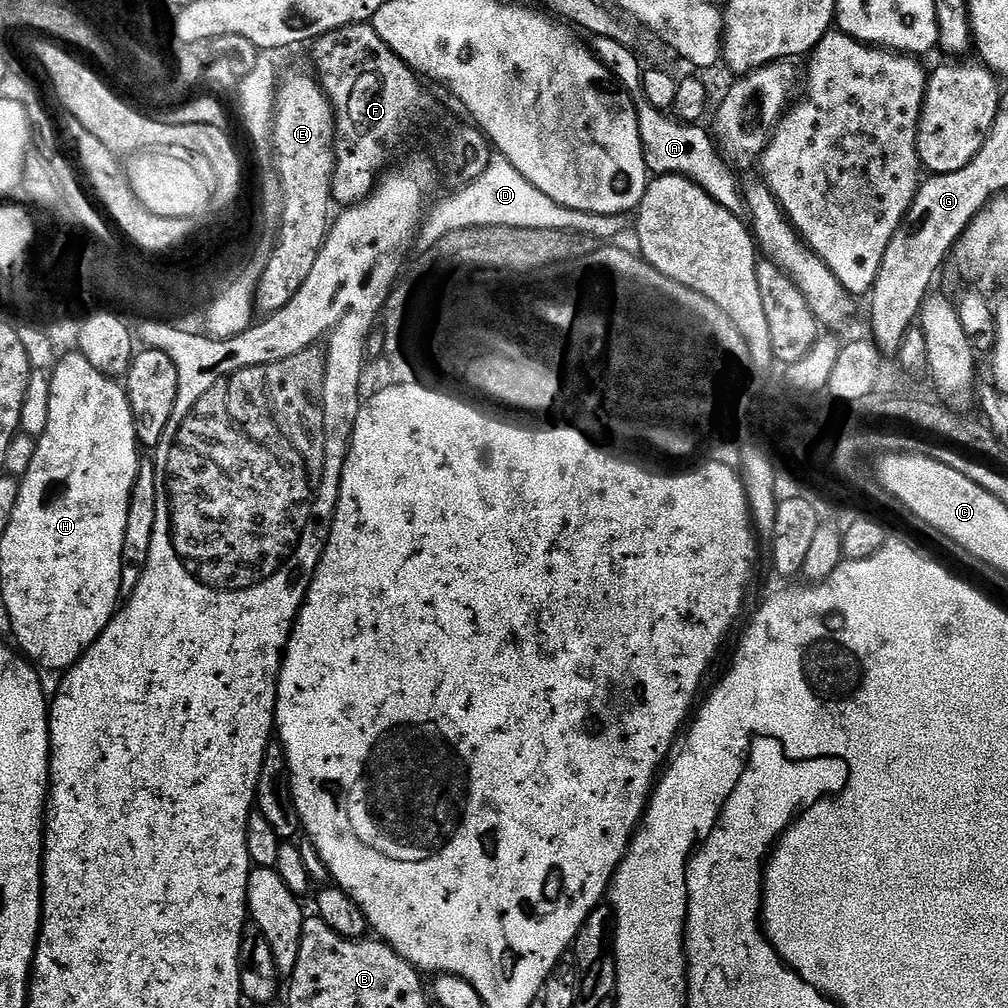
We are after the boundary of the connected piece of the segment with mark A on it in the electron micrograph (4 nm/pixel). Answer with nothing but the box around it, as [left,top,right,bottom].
[636,98,748,218]

